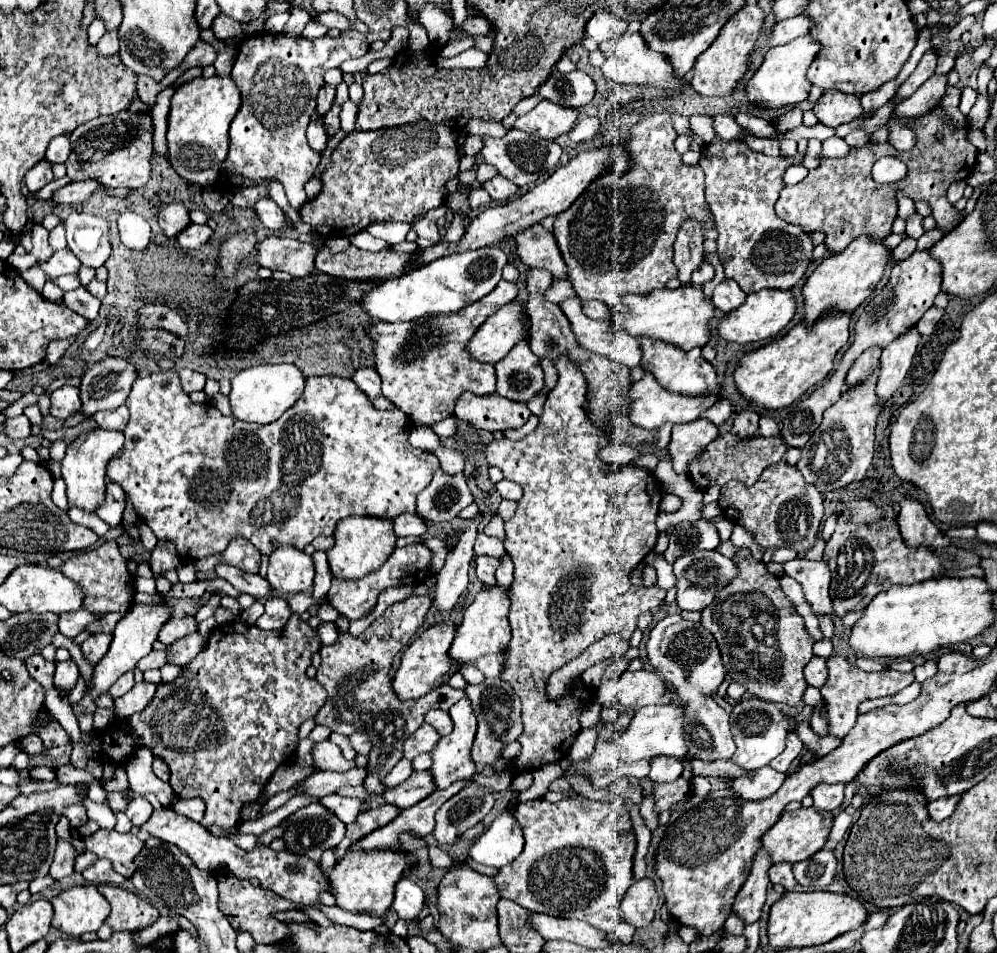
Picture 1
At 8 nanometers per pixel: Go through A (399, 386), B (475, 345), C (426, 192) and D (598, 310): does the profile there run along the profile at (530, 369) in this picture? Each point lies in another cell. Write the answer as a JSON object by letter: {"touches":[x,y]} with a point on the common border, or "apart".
{"A":{"touches":[496,378]},"B":{"touches":[509,350]},"C":"apart","D":"apart"}

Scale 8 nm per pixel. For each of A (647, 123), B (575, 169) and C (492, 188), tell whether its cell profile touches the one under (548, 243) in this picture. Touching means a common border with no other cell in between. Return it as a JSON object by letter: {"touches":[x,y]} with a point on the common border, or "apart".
{"A":{"touches":[560,253]},"B":{"touches":[524,229]},"C":"apart"}

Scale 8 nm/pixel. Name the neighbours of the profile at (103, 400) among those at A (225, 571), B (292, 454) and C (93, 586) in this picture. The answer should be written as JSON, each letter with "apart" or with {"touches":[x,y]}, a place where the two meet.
{"A":"apart","B":{"touches":[130,390]},"C":"apart"}

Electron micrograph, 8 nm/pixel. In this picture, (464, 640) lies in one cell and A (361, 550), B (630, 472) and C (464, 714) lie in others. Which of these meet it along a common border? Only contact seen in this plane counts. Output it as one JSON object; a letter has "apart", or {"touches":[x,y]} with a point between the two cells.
{"A":"apart","B":{"touches":[508,620]},"C":"apart"}

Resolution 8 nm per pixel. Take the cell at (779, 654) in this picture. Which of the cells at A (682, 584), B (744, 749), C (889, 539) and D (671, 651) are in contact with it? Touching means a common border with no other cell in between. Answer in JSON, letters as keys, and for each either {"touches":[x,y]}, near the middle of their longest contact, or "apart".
{"A":{"touches":[729,582]},"B":{"touches":[762,699]},"C":"apart","D":{"touches":[717,647]}}

